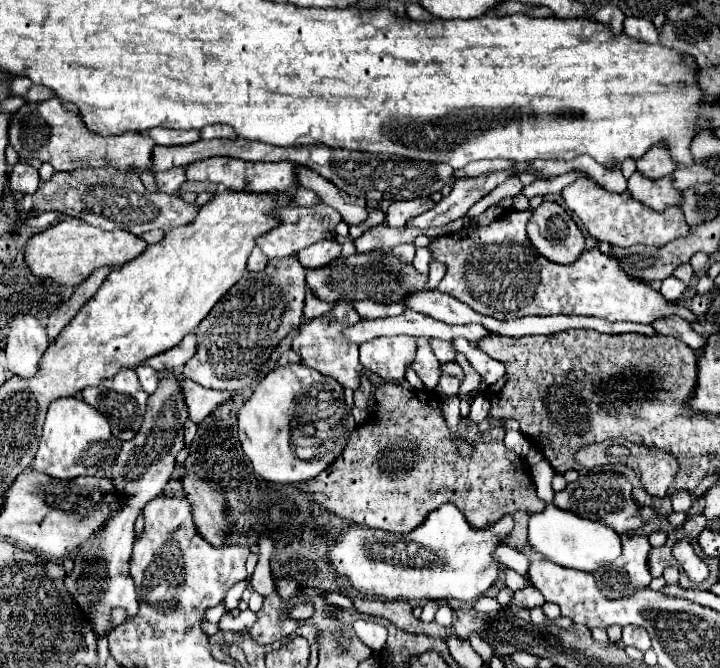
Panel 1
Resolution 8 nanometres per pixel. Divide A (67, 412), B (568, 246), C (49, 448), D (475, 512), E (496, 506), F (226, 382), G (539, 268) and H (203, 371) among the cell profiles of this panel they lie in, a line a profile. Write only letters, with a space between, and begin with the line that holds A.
A C
B
D E
F H
G

